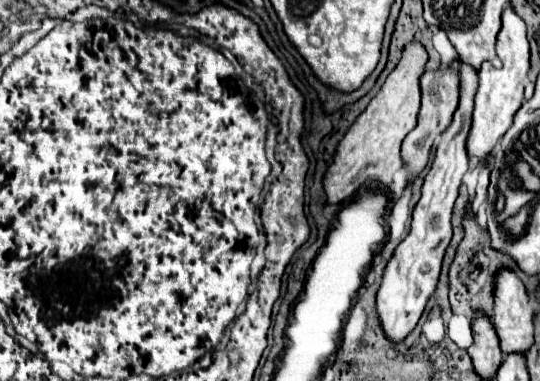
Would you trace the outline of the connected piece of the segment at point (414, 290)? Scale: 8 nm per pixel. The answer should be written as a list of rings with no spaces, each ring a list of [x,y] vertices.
[[[462,63],[460,79],[462,79],[460,81],[460,105],[454,113],[450,127],[440,137],[434,163],[422,185],[422,197],[414,207],[412,229],[406,235],[406,239],[396,247],[394,255],[390,257],[390,261],[384,269],[382,285],[376,295],[376,315],[380,319],[380,327],[390,343],[404,341],[410,335],[410,331],[416,327],[416,323],[426,307],[428,297],[436,289],[442,257],[452,239],[450,215],[452,215],[452,205],[458,197],[458,187],[462,183],[462,175],[468,169],[468,153],[464,149],[464,141],[468,137],[468,129],[472,123],[474,95],[478,89],[478,73],[470,65]]]

